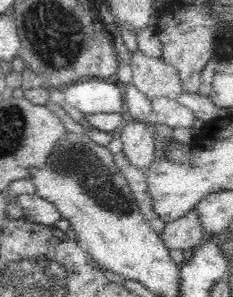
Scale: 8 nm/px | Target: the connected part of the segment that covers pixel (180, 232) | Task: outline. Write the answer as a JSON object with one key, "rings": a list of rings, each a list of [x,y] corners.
{"rings":[[[190,209],[183,217],[166,223],[160,237],[169,250],[194,250],[201,243],[201,239],[205,238],[197,210]]]}

